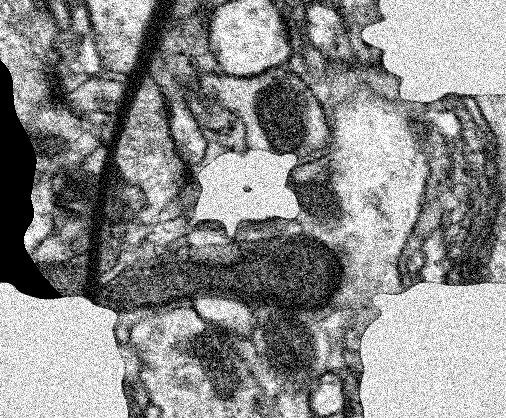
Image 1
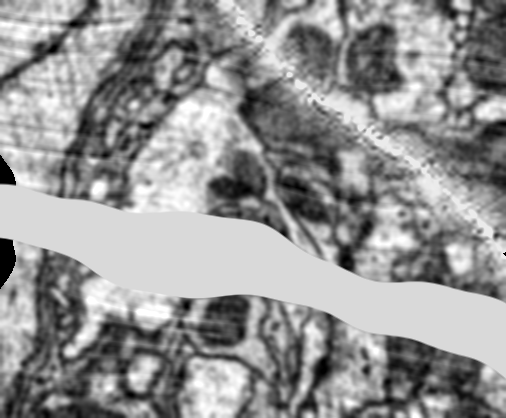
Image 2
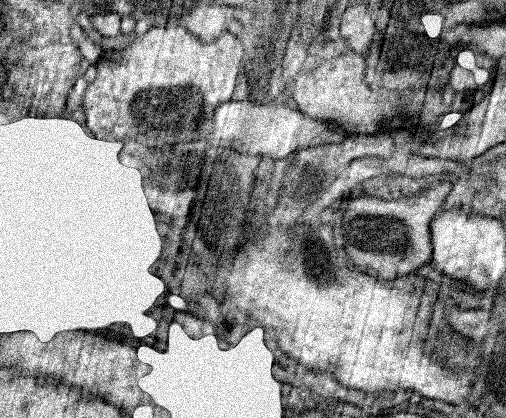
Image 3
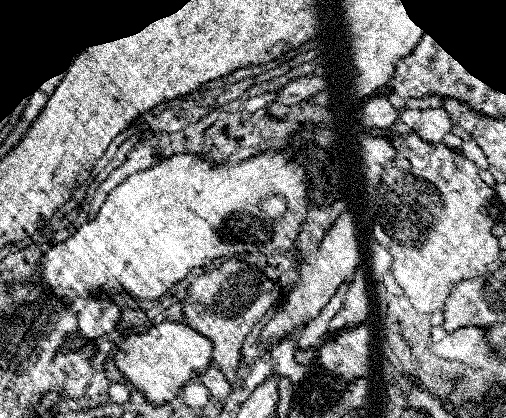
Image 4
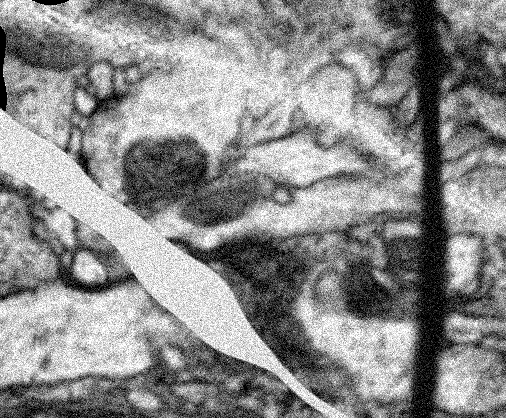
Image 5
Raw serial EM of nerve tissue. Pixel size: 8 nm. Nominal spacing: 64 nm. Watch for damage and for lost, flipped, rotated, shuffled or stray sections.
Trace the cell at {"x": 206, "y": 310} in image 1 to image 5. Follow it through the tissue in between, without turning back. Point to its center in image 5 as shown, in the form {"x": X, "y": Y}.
{"x": 294, "y": 163}

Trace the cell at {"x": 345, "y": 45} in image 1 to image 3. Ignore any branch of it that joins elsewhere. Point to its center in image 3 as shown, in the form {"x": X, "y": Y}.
{"x": 475, "y": 325}

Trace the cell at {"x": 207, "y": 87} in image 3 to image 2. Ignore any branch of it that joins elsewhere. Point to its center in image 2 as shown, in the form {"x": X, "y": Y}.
{"x": 396, "y": 53}

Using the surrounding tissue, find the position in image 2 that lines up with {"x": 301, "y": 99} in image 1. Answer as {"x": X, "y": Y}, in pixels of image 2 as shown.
{"x": 197, "y": 327}

